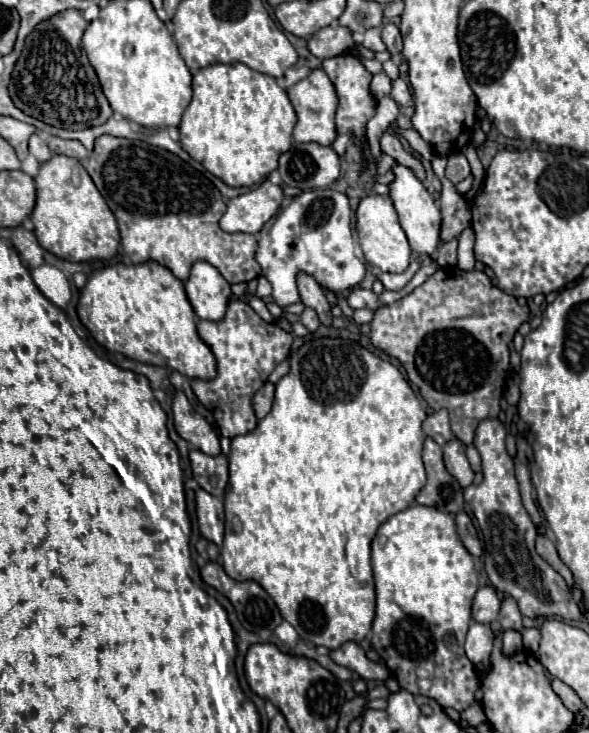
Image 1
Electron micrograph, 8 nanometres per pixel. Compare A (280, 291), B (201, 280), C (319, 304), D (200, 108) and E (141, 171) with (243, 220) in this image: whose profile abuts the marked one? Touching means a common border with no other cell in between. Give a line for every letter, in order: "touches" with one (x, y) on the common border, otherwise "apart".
A: touches (265, 223)
B: apart
C: apart
D: touches (257, 183)
E: touches (232, 232)

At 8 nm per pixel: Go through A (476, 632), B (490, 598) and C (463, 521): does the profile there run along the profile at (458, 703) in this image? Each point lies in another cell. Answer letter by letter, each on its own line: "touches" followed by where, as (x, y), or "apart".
A: touches (464, 646)
B: touches (472, 602)
C: touches (461, 540)

